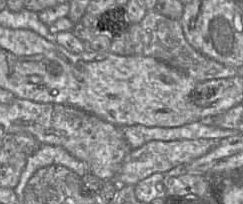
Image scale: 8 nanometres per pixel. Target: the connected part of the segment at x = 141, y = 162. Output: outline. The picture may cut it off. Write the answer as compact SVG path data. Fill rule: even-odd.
M149 141L126 155L114 181L118 185L135 186L154 173L168 172L207 154L218 141Z

